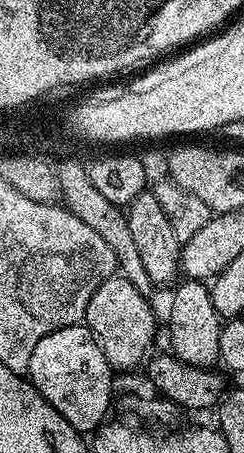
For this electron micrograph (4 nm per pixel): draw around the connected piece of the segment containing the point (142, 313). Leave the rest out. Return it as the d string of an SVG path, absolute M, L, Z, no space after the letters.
M120 273L104 279L95 289L91 301L87 301L84 326L96 337L99 349L103 349L103 357L107 357L114 372L129 371L141 362L142 366L150 358L154 350L153 338L157 335L157 319L153 316L151 303Z

